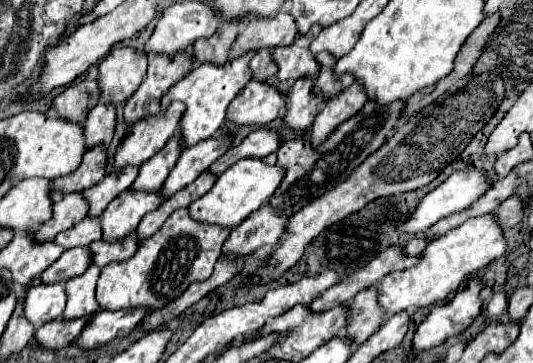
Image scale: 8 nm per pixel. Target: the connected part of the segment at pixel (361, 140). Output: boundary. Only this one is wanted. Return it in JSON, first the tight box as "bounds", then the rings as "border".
{"bounds":[270,102,406,218],"border":[[[366,102],[360,114],[354,114],[352,118],[342,122],[320,146],[312,146],[310,140],[306,138],[284,142],[282,148],[276,152],[276,156],[278,156],[278,166],[286,168],[286,174],[278,190],[272,194],[270,206],[280,208],[280,212],[286,218],[290,218],[302,206],[322,196],[324,192],[332,190],[394,134],[400,114],[404,112],[404,106],[406,102],[392,102],[392,106],[372,106],[372,102]]]}

